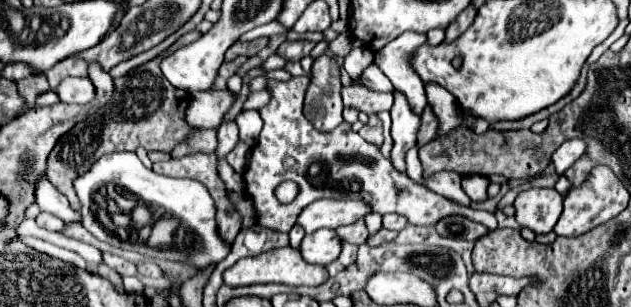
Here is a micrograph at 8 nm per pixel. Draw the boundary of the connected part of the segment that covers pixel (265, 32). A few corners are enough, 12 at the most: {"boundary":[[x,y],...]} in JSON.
{"boundary":[[274,20],[253,28],[239,42],[271,38],[288,29]]}

